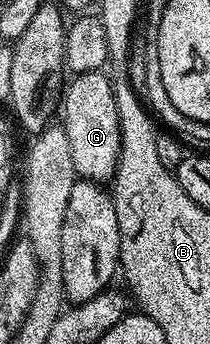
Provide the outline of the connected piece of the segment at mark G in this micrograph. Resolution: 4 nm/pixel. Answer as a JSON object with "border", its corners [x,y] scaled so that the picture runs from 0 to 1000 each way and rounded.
{"border":[[[481,203],[381,212],[343,233],[352,235],[333,247],[310,247],[305,276],[286,291],[286,358],[324,390],[352,497],[400,523],[538,526],[571,448],[571,349],[552,331],[529,224]]]}

